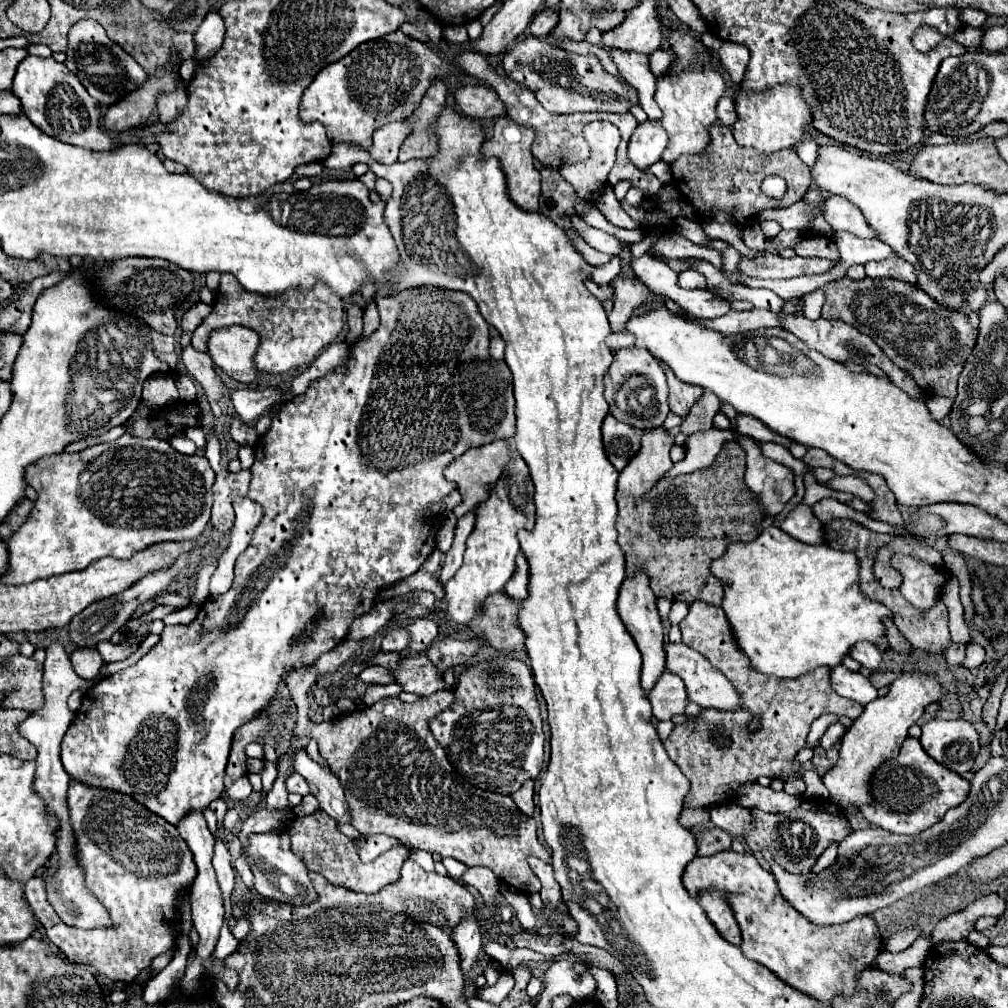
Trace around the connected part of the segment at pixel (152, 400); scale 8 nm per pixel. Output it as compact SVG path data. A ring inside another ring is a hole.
M152 374L142 386L142 400L154 406L166 406L178 400L172 374Z

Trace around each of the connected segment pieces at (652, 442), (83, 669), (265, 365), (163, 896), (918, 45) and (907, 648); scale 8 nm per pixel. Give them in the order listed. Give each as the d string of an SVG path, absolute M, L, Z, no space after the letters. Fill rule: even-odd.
M660 426L658 430L644 430L638 454L620 472L618 490L624 496L646 494L660 480L660 476L672 466L670 460L672 446L674 438L668 434L664 426Z
M78 648L70 654L70 662L80 678L92 680L98 676L98 670L102 668L102 658L98 650L88 650L88 648Z
M222 274L218 292L214 296L212 314L193 332L191 344L200 352L208 354L206 344L212 330L240 324L252 328L262 340L258 354L254 356L254 366L258 366L258 370L266 374L282 374L292 368L308 366L328 344L336 340L346 324L344 318L346 312L342 300L328 286L322 286L322 282L318 282L318 286L314 286L314 290L308 290L306 294L290 290L286 298L266 298L242 290L238 278L234 278L232 274Z
M74 780L68 788L68 808L86 884L108 908L114 928L78 930L60 922L46 900L44 880L40 876L26 882L26 902L44 926L48 940L64 952L70 962L92 966L112 980L130 982L148 968L158 954L170 950L176 938L176 900L180 890L188 888L196 878L192 852L176 826L158 818L128 794L94 790Z
M920 28L918 34L912 38L912 44L914 44L916 50L928 52L934 46L938 46L942 40L944 40L944 34L940 34L938 30L934 30L934 28Z
M884 618L882 622L884 622L884 626L886 626L886 638L888 638L890 650L900 652L900 654L910 654L910 652L912 652L912 646L910 646L910 642L898 632L898 628L892 624L892 618Z

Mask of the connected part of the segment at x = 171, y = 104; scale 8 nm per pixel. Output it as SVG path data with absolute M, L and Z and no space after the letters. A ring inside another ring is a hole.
M180 82L176 92L170 94L162 94L158 96L158 114L160 114L160 122L170 124L174 122L174 118L178 118L178 114L182 114L182 110L186 108L186 88Z

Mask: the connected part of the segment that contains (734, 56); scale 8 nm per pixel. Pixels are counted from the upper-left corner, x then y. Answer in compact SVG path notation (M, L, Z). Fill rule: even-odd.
M724 42L718 54L720 54L720 60L722 60L724 68L728 70L732 82L740 84L742 78L744 78L744 72L746 72L746 66L748 66L748 60L750 60L750 52L748 52L748 48L742 46L742 44Z

